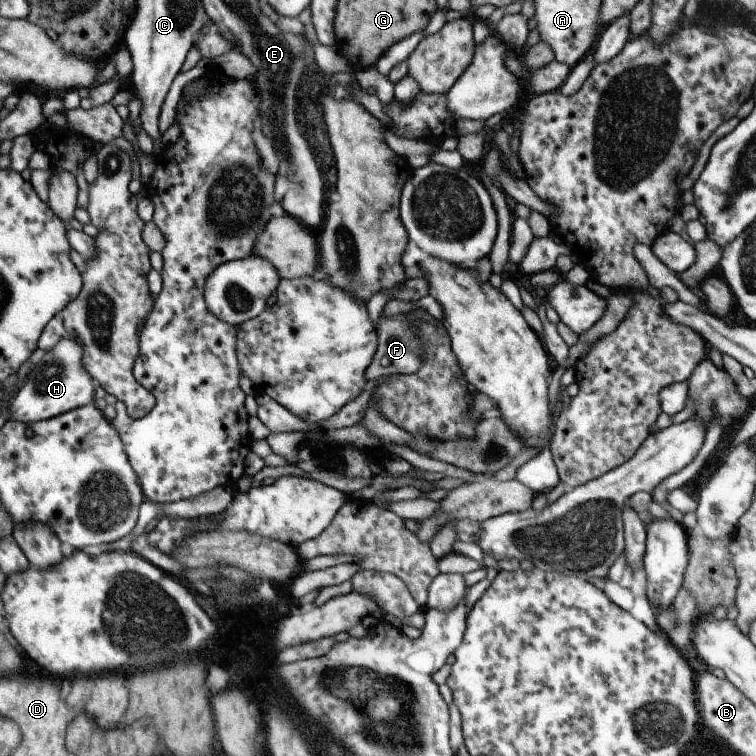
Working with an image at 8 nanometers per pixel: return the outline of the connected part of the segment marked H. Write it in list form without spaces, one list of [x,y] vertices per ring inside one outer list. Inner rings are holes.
[[[73,337],[59,339],[35,364],[28,364],[22,372],[23,386],[8,401],[11,419],[34,423],[59,416],[93,401],[93,379],[82,365],[82,346]]]

